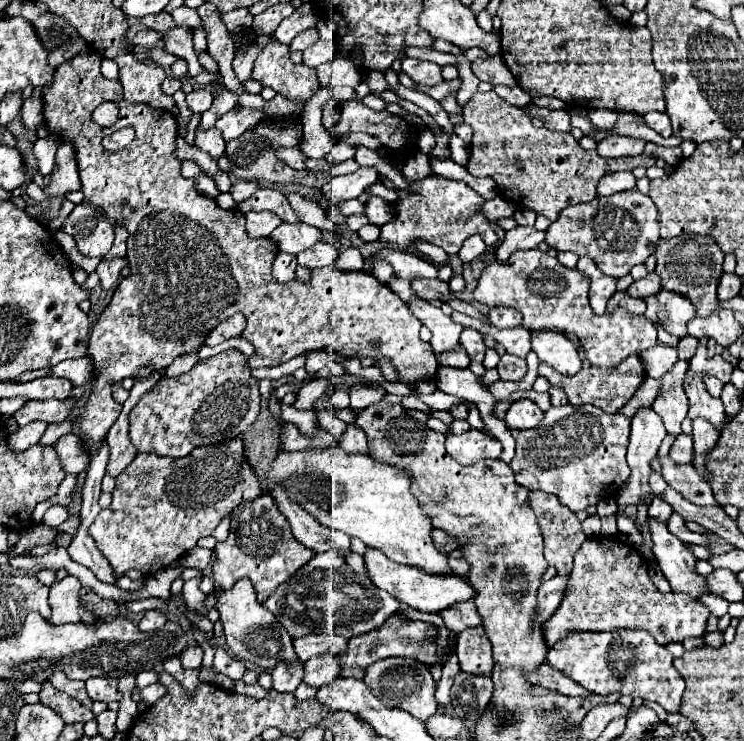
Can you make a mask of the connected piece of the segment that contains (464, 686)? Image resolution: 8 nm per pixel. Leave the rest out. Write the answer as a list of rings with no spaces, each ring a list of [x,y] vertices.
[[[461,671],[451,687],[451,703],[457,717],[477,723],[493,703],[491,677]]]

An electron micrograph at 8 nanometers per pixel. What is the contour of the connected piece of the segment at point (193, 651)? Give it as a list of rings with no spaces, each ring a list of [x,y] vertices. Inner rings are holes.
[[[199,645],[187,647],[187,649],[181,653],[181,663],[183,663],[187,669],[199,669],[199,667],[201,667],[201,661],[203,661],[203,649],[201,649]]]

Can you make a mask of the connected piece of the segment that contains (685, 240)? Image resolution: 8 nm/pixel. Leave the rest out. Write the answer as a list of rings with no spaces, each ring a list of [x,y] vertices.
[[[679,235],[671,239],[659,239],[657,245],[657,267],[655,273],[661,277],[661,289],[685,293],[689,301],[697,307],[697,315],[705,317],[713,313],[719,305],[717,283],[723,273],[723,251],[715,245],[711,235]]]

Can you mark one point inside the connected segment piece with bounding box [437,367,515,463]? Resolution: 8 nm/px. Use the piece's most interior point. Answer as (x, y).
(461, 383)

